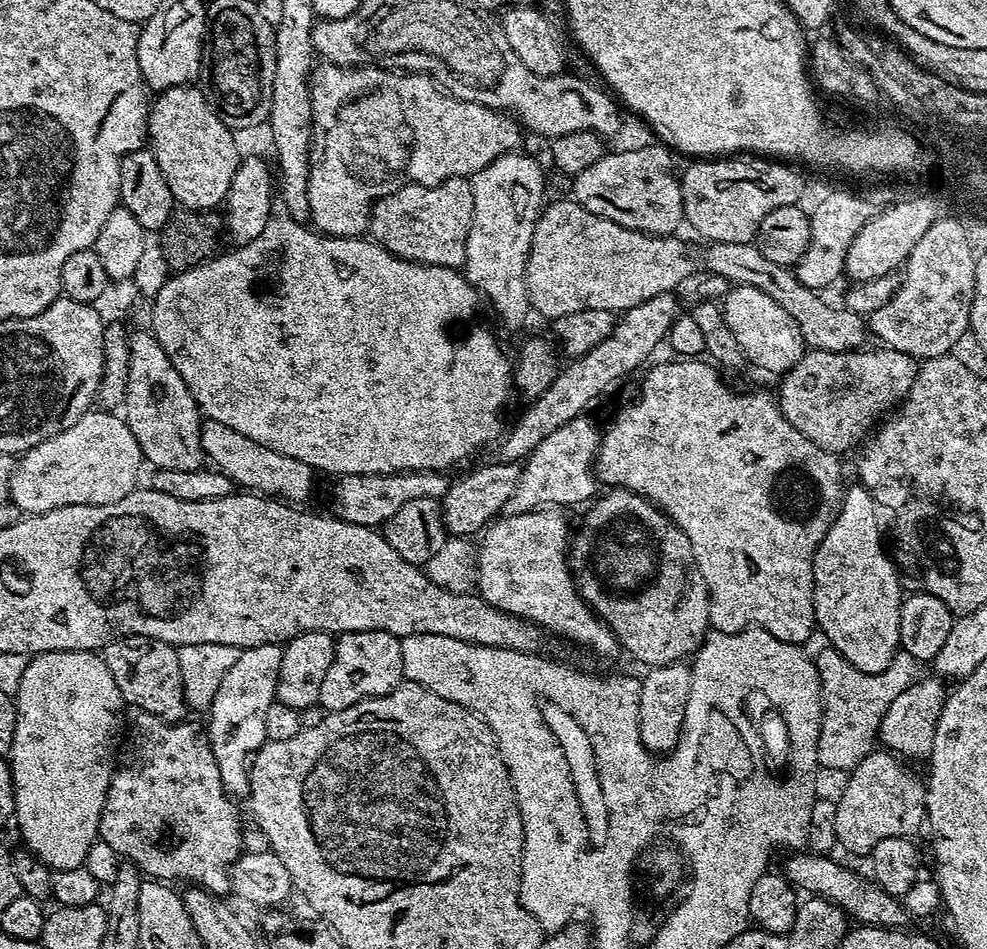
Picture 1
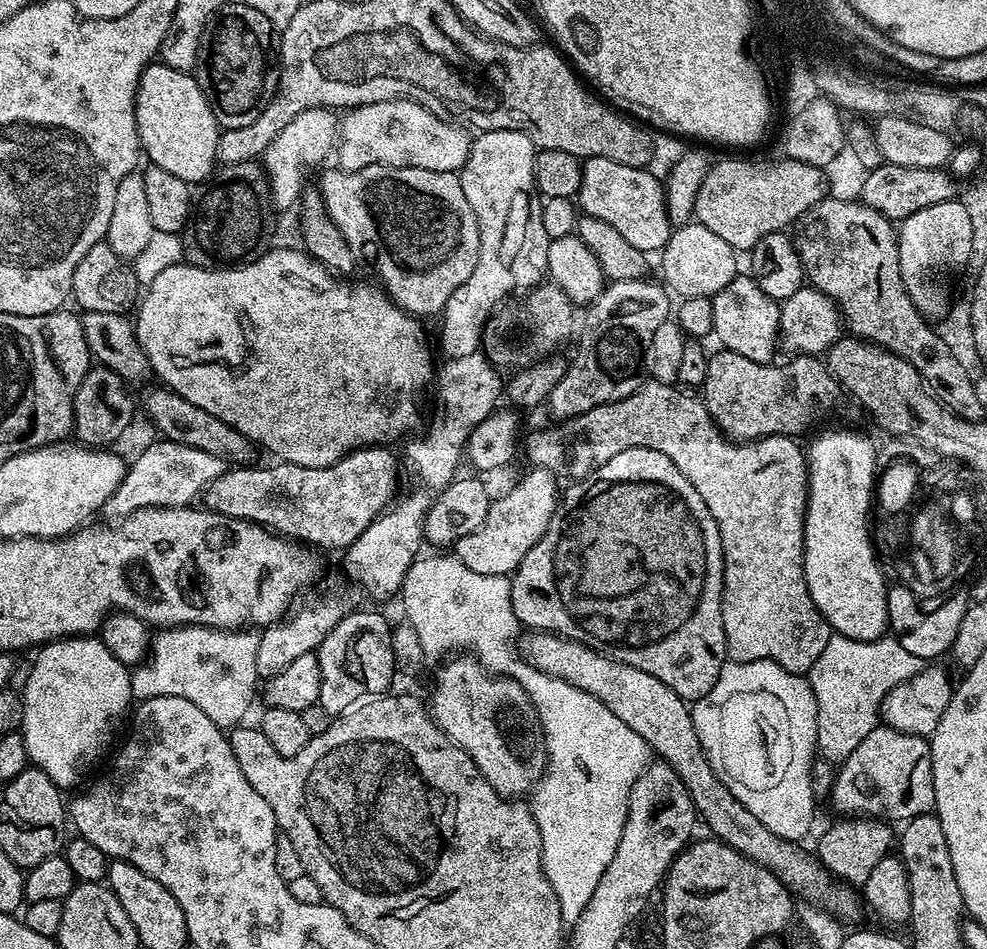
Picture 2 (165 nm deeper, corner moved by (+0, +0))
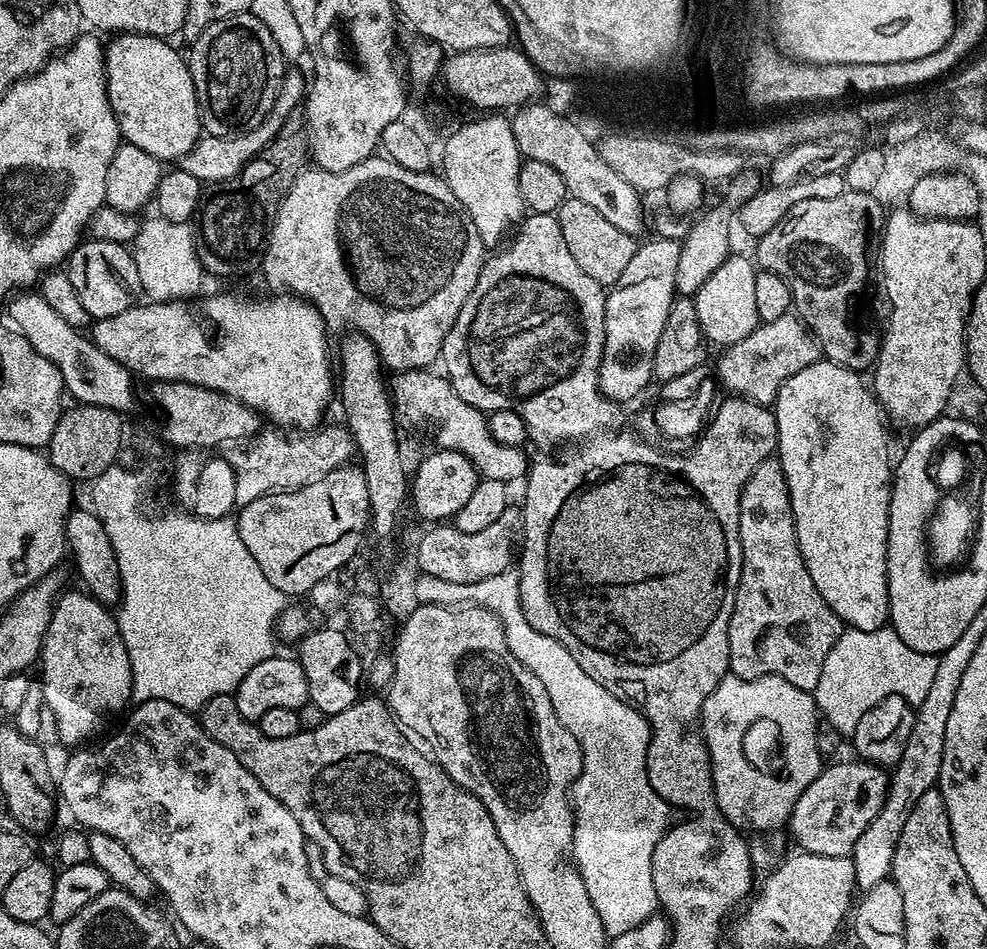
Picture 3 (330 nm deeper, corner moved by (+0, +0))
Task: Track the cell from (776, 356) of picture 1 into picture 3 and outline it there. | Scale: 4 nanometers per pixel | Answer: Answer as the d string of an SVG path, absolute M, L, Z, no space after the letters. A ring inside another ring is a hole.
M729 255L726 262L706 280L696 291L694 301L697 308L698 322L704 333L705 341L712 340L719 346L742 342L760 324L758 309L754 303L757 265L744 256Z

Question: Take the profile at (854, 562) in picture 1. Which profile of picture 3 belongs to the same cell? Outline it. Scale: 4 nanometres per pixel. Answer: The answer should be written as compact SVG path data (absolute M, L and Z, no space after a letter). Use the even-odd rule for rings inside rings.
M826 359L814 361L810 366L798 370L778 390L776 403L776 452L782 470L786 474L786 486L790 490L792 513L796 519L796 537L802 558L806 562L806 570L810 570L810 578L814 586L818 586L818 594L822 594L826 606L834 610L841 625L858 630L878 630L889 623L888 619L888 579L886 578L886 546L888 545L888 507L892 501L893 461L888 461L888 436L884 433L885 421L882 419L880 401L876 399L871 387L861 373L850 370L846 366L838 366Z

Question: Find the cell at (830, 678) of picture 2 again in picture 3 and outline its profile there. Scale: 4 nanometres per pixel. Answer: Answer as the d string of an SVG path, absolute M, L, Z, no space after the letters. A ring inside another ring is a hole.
M891 626L878 630L858 630L845 627L840 633L838 642L834 642L834 647L830 649L830 654L826 654L826 662L822 662L822 674L818 678L818 686L814 693L819 715L828 720L841 736L851 737L858 722L862 722L862 714L866 714L866 710L878 706L878 702L882 702L882 698L902 696L913 706L921 704L926 698L926 694L929 693L930 686L934 683L939 662L939 655L922 654L918 650L906 646L906 642L902 642L902 638L898 638L898 634Z

